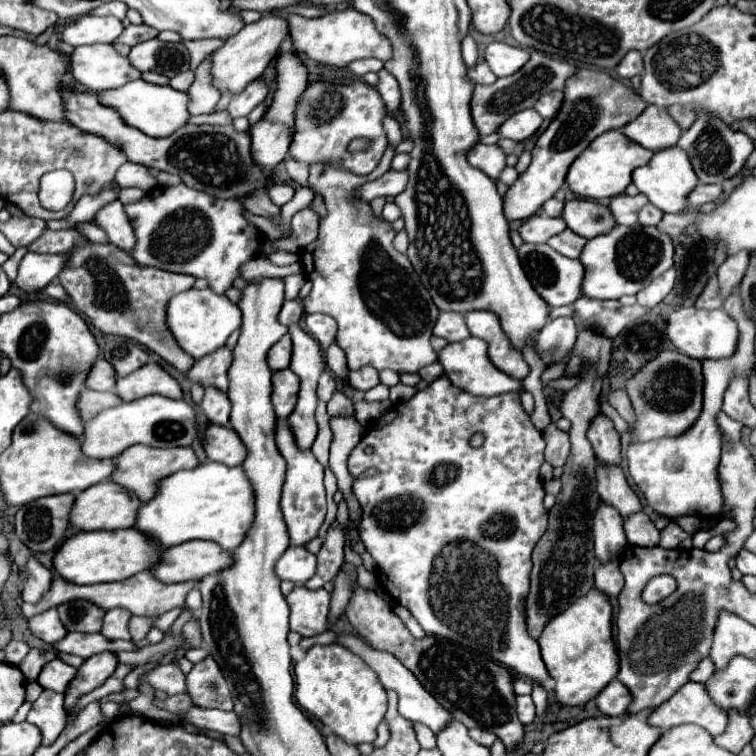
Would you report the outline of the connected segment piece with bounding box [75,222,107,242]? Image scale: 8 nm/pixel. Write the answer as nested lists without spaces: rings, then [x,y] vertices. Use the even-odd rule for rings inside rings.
[[[79,222],[79,224],[75,224],[75,228],[81,228],[81,232],[83,232],[89,240],[95,240],[95,242],[107,242],[105,232],[103,232],[101,228],[97,228],[93,222]]]

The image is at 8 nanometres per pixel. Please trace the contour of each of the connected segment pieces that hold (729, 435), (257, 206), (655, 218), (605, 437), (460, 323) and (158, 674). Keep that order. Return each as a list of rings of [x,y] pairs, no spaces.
[[[723,412],[718,414],[717,423],[721,430],[723,430],[723,434],[725,434],[726,442],[729,444],[735,444],[735,442],[739,442],[739,440],[741,440],[743,424],[739,424],[738,421],[734,421],[729,418],[729,416],[725,416]]]
[[[267,186],[261,188],[261,192],[251,192],[243,200],[243,206],[257,216],[269,216],[269,218],[279,218],[279,206],[275,206],[267,194]]]
[[[645,204],[645,208],[641,208],[639,212],[639,224],[641,226],[657,226],[663,218],[663,212],[659,208],[655,208],[653,204]]]
[[[599,414],[593,418],[593,424],[587,430],[587,438],[593,444],[595,456],[603,464],[619,464],[621,462],[621,448],[619,448],[619,434],[613,428],[611,418]]]
[[[441,312],[435,322],[433,334],[445,338],[447,342],[459,342],[459,340],[469,338],[469,330],[465,326],[465,316],[457,314],[457,312]]]
[[[177,662],[161,664],[161,666],[145,672],[143,678],[145,678],[151,686],[155,686],[157,690],[163,690],[163,692],[169,694],[169,696],[187,692],[187,688],[185,688],[185,674],[181,672],[181,668],[179,668]]]

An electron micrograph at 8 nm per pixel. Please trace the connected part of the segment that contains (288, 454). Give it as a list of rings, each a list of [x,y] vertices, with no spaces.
[[[285,420],[275,422],[275,442],[281,452],[281,456],[287,462],[285,472],[285,484],[283,484],[283,496],[281,496],[281,512],[285,512],[285,524],[287,534],[291,540],[291,546],[305,546],[311,542],[327,512],[327,500],[325,500],[325,486],[323,486],[323,466],[317,462],[311,450],[297,448],[297,442],[293,442],[293,432],[289,432],[289,424]]]

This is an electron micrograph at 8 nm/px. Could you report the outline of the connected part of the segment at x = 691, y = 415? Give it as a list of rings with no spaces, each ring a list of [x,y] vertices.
[[[673,348],[661,350],[655,360],[645,362],[645,368],[639,368],[635,376],[625,382],[625,392],[631,398],[635,410],[635,422],[631,428],[635,442],[649,442],[663,436],[679,436],[701,412],[703,400],[703,374],[701,360],[689,358]]]

